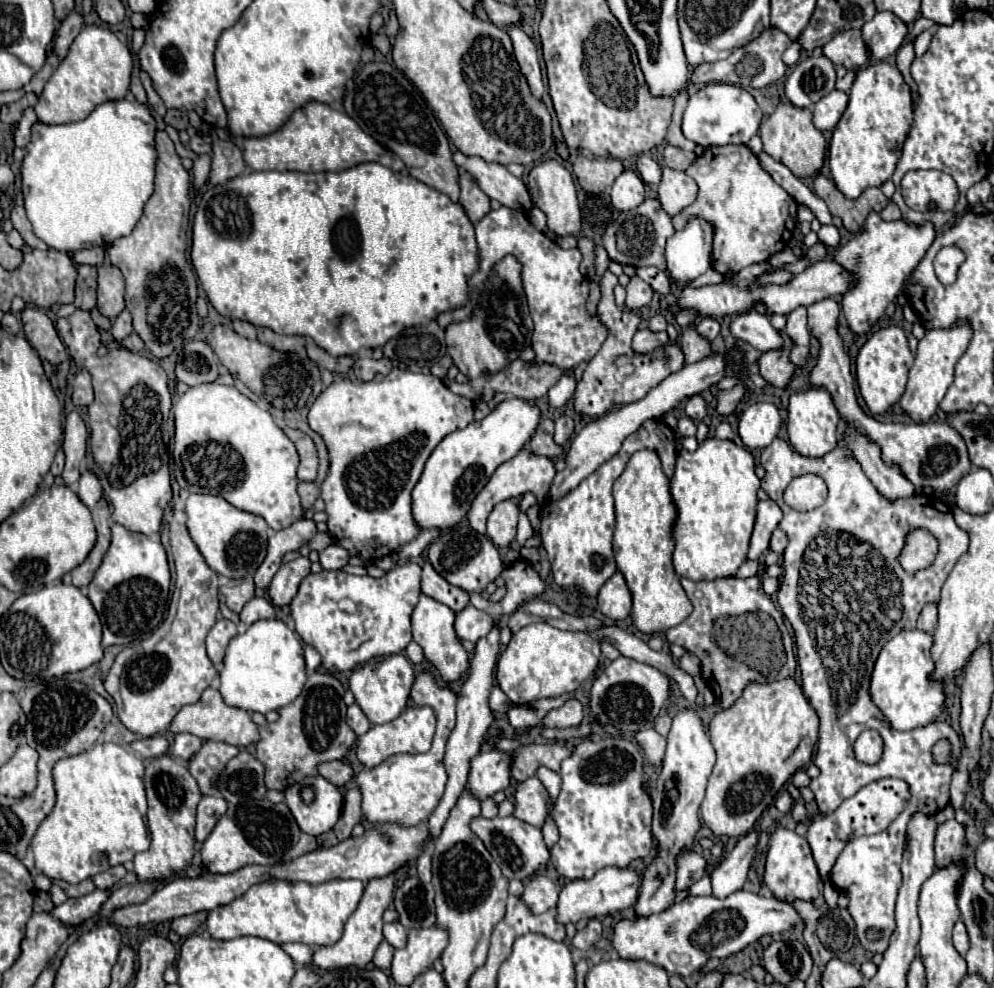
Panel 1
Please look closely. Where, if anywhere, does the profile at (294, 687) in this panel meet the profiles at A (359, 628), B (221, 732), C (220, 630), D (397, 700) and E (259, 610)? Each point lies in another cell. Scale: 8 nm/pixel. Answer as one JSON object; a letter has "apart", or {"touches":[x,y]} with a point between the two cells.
{"A":{"touches":[298,636]},"B":{"touches":[232,705]},"C":{"touches":[226,648]},"D":"apart","E":{"touches":[261,619]}}

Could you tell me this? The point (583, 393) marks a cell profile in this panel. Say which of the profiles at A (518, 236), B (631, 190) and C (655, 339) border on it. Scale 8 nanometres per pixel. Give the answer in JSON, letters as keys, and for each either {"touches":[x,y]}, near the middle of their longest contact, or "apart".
{"A":{"touches":[605,338]},"B":"apart","C":{"touches":[643,353]}}

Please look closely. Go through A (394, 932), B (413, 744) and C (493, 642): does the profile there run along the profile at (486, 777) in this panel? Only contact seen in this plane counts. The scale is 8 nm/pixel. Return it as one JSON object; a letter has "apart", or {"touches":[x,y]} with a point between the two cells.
{"A":"apart","B":"apart","C":{"touches":[470,766]}}

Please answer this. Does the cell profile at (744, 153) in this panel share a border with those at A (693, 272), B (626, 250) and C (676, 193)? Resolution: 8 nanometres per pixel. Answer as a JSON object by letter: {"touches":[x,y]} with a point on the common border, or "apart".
{"A":{"touches":[712,237]},"B":{"touches":[672,223]},"C":{"touches":[695,196]}}

